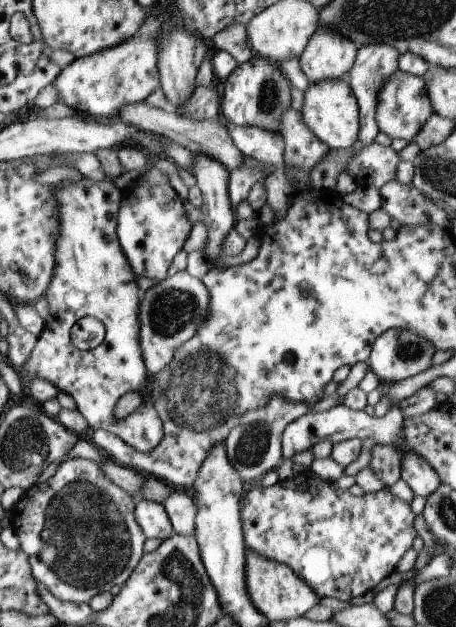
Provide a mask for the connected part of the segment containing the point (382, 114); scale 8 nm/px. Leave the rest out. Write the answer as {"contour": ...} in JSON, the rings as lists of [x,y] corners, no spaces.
{"contour":[[[396,70],[392,74],[392,78],[379,91],[375,113],[378,128],[391,139],[404,139],[409,142],[414,140],[414,136],[422,130],[422,126],[434,113],[432,102],[428,98],[425,79],[406,74],[402,70]]]}

